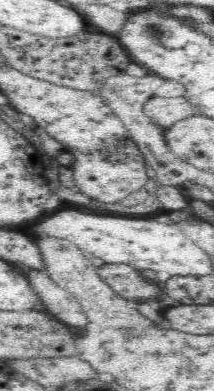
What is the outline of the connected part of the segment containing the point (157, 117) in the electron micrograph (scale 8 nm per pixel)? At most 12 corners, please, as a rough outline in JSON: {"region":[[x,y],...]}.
{"region":[[164,90],[143,112],[165,128],[196,114],[180,92]]}

